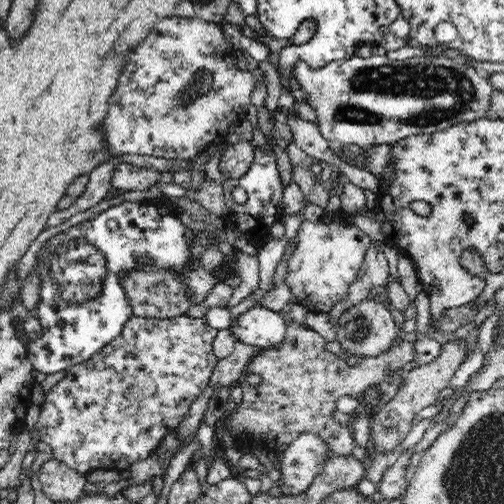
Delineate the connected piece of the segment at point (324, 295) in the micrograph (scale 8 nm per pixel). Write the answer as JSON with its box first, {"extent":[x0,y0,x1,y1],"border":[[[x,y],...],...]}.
{"extent":[285,219,371,311],"border":[[[350,219],[342,224],[310,222],[303,220],[297,234],[294,252],[285,264],[285,285],[291,292],[291,298],[310,311],[328,311],[344,297],[350,284],[356,280],[367,250],[371,247],[371,238]]]}

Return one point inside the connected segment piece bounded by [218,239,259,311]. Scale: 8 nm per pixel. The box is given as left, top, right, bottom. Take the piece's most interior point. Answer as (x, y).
(246, 267)

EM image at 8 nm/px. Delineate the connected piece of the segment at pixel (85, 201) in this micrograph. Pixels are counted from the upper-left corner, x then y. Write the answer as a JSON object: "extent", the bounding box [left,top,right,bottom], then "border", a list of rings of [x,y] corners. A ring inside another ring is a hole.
{"extent":[46,159,120,229],"border":[[[108,159],[100,163],[90,174],[86,181],[85,190],[75,198],[75,202],[67,210],[57,210],[48,218],[46,229],[51,226],[60,226],[72,216],[97,206],[108,194],[112,187],[112,172],[118,166],[120,159]]]}

